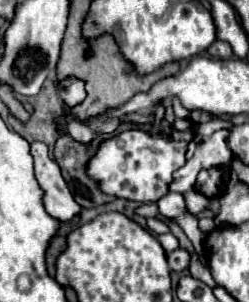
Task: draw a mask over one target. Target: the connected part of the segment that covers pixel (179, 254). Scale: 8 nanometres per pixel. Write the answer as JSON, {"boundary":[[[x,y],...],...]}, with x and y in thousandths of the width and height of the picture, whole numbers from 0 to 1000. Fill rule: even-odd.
{"boundary":[[[711,825],[695,831],[687,844],[671,844],[671,871],[679,871],[679,891],[703,897],[703,904],[727,904],[759,884],[759,838],[743,825]]]}

